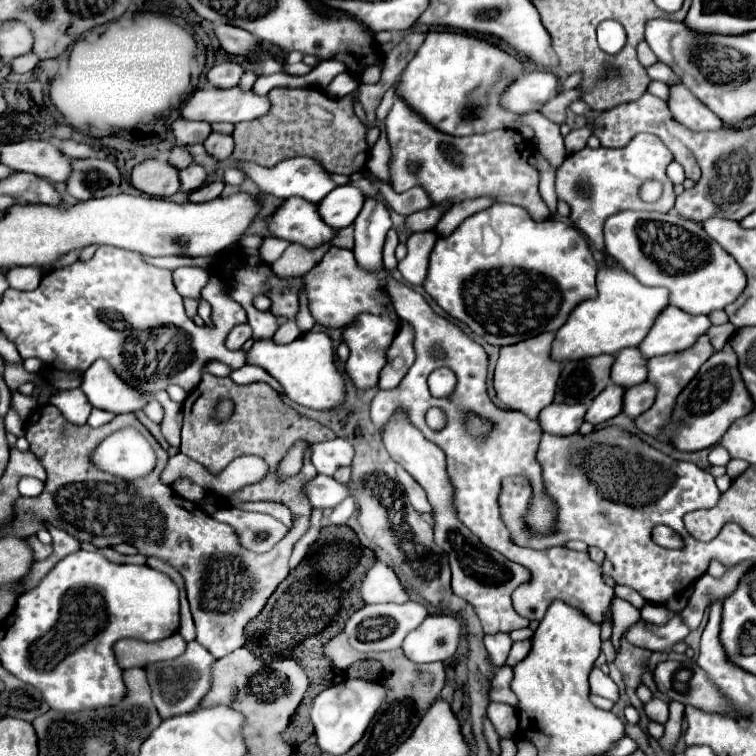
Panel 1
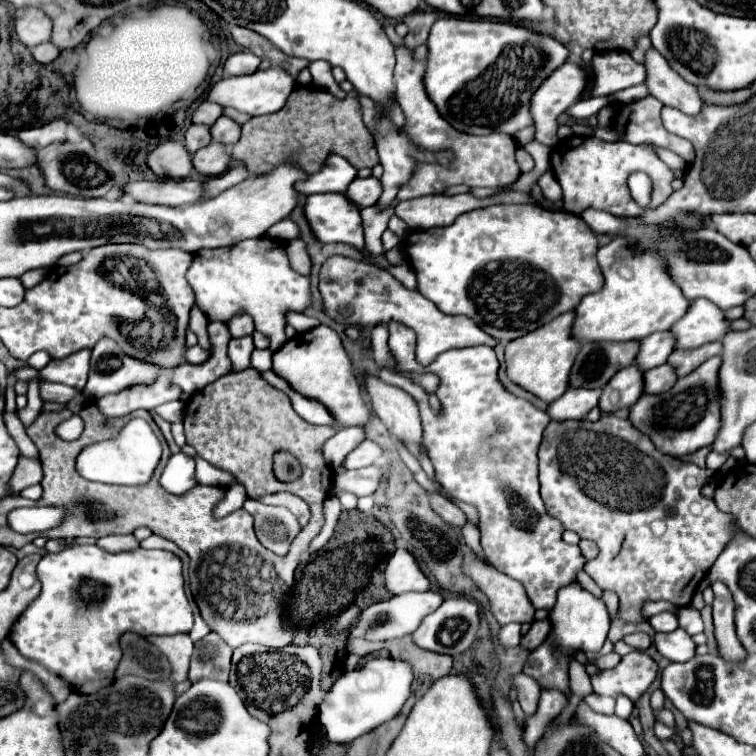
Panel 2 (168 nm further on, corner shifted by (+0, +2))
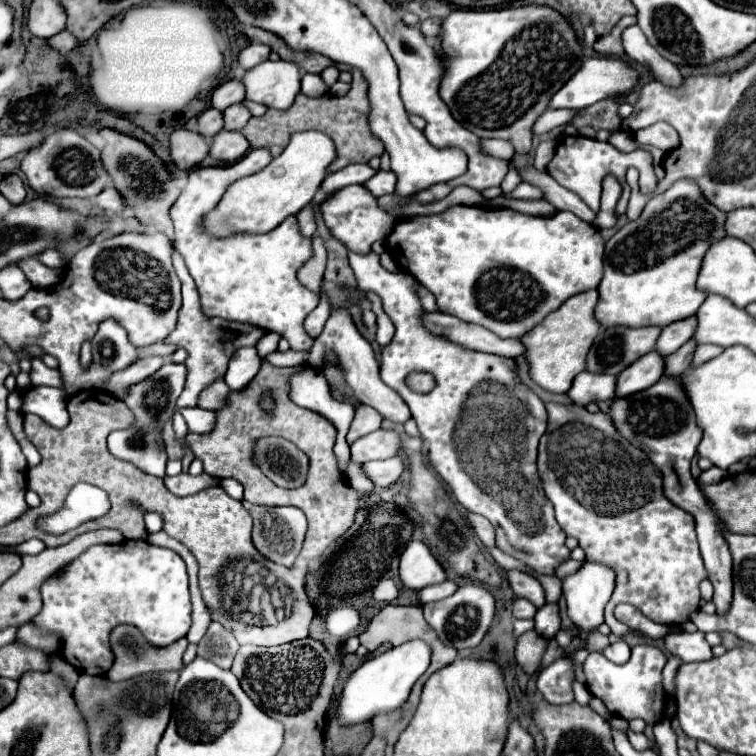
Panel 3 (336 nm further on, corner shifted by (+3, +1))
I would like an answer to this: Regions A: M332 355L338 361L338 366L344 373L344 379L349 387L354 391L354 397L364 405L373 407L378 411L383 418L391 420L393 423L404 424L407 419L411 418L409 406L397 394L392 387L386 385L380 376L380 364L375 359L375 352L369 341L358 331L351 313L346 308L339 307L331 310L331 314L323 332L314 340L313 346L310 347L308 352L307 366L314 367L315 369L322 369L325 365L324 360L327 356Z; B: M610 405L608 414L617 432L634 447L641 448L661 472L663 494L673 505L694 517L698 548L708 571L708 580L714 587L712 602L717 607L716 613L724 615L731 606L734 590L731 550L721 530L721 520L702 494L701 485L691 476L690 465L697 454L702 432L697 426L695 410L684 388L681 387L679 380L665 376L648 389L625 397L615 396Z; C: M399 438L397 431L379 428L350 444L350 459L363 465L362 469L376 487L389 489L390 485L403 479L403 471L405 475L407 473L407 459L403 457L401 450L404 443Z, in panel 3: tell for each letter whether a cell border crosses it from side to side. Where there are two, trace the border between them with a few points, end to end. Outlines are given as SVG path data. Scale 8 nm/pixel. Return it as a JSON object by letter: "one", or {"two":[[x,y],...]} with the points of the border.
{"A":"one","B":"one","C":{"two":[[401,455],[396,454],[385,459],[369,460],[362,464]]}}

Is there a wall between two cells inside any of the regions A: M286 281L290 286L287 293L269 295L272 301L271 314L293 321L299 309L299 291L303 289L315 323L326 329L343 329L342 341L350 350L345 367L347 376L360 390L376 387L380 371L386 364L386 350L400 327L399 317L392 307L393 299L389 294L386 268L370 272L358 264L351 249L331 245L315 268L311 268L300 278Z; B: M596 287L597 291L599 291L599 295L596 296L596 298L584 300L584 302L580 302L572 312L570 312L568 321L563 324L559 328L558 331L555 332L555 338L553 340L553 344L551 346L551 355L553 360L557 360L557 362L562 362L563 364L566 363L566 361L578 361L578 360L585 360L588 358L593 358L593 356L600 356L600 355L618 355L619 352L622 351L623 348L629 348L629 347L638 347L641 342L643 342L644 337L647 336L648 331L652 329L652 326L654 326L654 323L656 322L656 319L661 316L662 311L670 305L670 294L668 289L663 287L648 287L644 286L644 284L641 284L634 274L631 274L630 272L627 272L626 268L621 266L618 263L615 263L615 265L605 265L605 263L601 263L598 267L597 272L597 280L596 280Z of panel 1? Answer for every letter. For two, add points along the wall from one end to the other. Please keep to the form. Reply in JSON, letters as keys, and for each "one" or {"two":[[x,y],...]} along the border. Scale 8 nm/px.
{"A":{"two":[[391,306],[379,316],[361,314],[343,329]]},"B":"one"}

